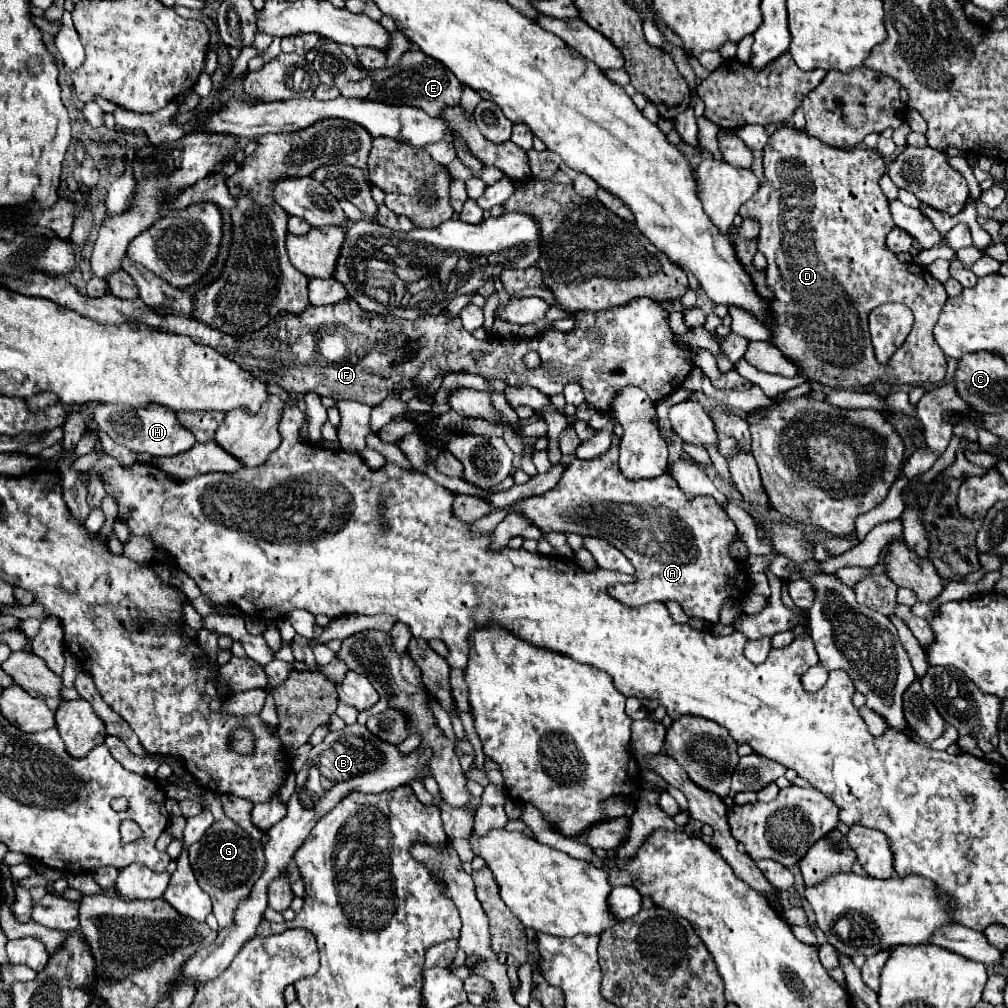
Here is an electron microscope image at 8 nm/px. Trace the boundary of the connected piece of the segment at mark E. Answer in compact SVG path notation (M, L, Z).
M332 42L318 50L314 66L318 70L320 82L336 86L340 90L340 96L344 96L344 98L416 106L430 116L442 116L448 108L458 106L462 90L464 90L464 84L458 82L458 78L450 70L446 70L446 66L442 62L424 54L422 50L408 50L400 58L400 62L394 64L392 68L382 68L382 70L370 72L370 70L354 66L348 60L348 56L342 54L338 50L338 46Z

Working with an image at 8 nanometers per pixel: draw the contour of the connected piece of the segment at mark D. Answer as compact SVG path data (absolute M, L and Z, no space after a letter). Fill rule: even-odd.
M782 124L776 128L776 132L768 138L768 144L764 148L764 176L766 182L760 184L758 192L740 208L740 216L746 218L756 218L760 222L760 244L758 250L766 254L768 258L768 286L774 290L774 298L772 298L772 310L774 310L774 318L776 318L776 330L774 330L774 342L776 346L782 350L782 354L786 354L788 358L796 360L802 370L804 376L810 380L816 380L824 386L836 386L836 388L858 388L858 386L866 386L866 384L874 384L874 382L888 382L888 384L938 384L944 380L946 376L946 356L942 352L942 348L938 348L936 338L934 338L934 326L938 322L940 310L946 304L948 296L944 286L932 278L932 274L924 268L924 270L910 270L910 264L904 264L896 258L894 252L890 252L886 248L886 236L888 232L894 228L894 220L892 214L888 210L888 198L884 196L882 188L880 188L880 178L886 174L886 164L884 158L876 152L876 150L866 150L866 148L852 148L852 150L840 150L840 148L830 148L824 142L820 142L818 138L806 134L804 130L796 130L788 124ZM888 302L900 302L904 306L908 306L914 314L914 326L912 332L908 334L906 342L902 344L902 350L898 350L892 358L888 366L882 366L876 362L874 358L874 350L872 350L872 342L868 336L868 314L878 306L878 304L888 304Z

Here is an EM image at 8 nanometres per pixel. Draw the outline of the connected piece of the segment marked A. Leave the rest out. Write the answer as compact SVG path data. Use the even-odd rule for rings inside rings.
M612 444L606 454L594 460L572 460L552 490L520 500L512 504L510 510L526 514L542 530L542 534L548 534L550 530L574 532L580 536L606 538L614 544L636 568L636 580L632 584L610 588L610 594L620 598L626 606L642 606L654 600L674 600L690 618L698 616L708 622L718 622L722 602L732 596L742 598L748 590L748 578L742 564L732 560L728 554L726 538L736 536L736 526L728 518L726 510L712 496L688 498L670 474L650 480L628 480L618 466L618 444Z

